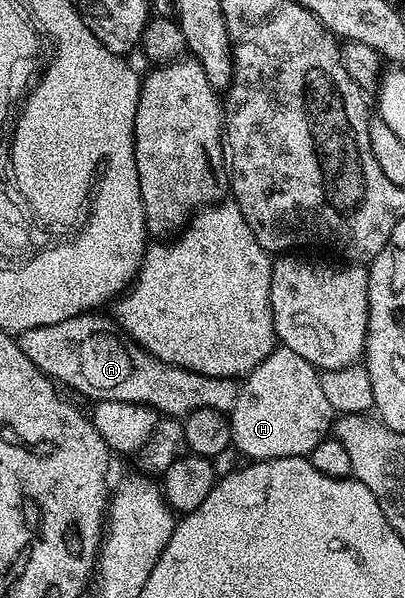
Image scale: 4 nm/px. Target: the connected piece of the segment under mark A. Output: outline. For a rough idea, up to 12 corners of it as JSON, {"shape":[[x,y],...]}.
{"shape":[[93,311],[17,333],[51,380],[177,401],[188,373]]}

